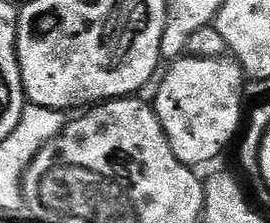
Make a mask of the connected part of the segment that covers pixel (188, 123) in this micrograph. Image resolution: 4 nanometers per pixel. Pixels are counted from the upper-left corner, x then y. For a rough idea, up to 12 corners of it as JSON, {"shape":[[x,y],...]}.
{"shape":[[187,55],[152,97],[172,154],[214,160],[244,124],[233,58]]}

